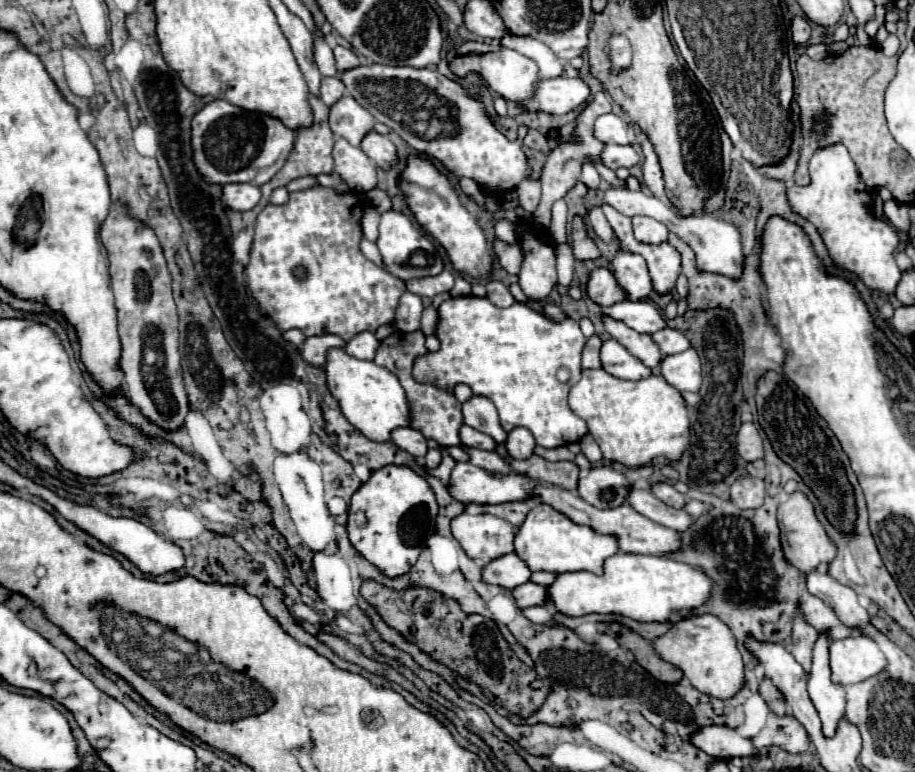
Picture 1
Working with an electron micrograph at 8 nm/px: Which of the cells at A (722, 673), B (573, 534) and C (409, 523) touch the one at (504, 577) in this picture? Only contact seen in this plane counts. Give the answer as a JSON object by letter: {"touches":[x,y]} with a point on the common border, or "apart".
{"A":"apart","B":{"touches":[523,561]},"C":"apart"}

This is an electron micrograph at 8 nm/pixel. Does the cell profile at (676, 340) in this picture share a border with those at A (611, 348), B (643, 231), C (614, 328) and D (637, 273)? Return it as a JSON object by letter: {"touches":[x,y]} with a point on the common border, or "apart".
{"A":"apart","B":"apart","C":{"touches":[656,345]},"D":"apart"}

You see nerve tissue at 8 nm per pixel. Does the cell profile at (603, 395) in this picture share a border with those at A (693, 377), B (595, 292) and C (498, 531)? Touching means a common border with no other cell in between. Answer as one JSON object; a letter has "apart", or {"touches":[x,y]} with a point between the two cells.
{"A":{"touches":[669,384]},"B":"apart","C":"apart"}

